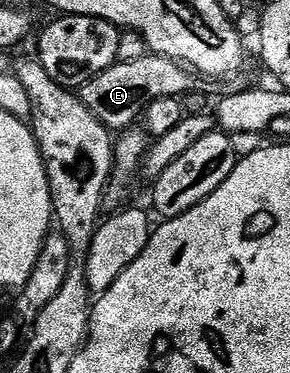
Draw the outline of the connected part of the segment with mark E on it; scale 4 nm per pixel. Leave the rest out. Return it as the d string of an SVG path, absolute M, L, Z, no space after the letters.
M149 52L133 61L117 60L106 71L92 77L81 85L78 96L83 105L91 111L110 131L131 129L137 124L145 107L154 99L163 97L183 98L184 93L196 89L197 74L180 62Z

